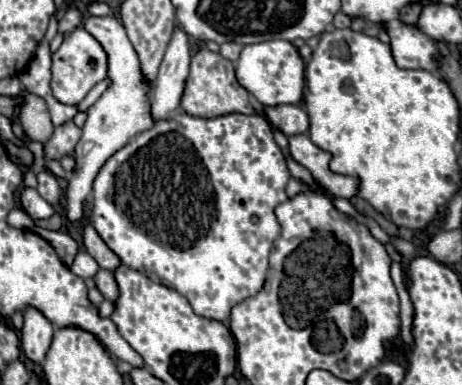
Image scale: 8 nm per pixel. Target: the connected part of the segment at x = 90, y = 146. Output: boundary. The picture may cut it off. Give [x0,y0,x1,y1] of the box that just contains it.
[67,17,155,221]

